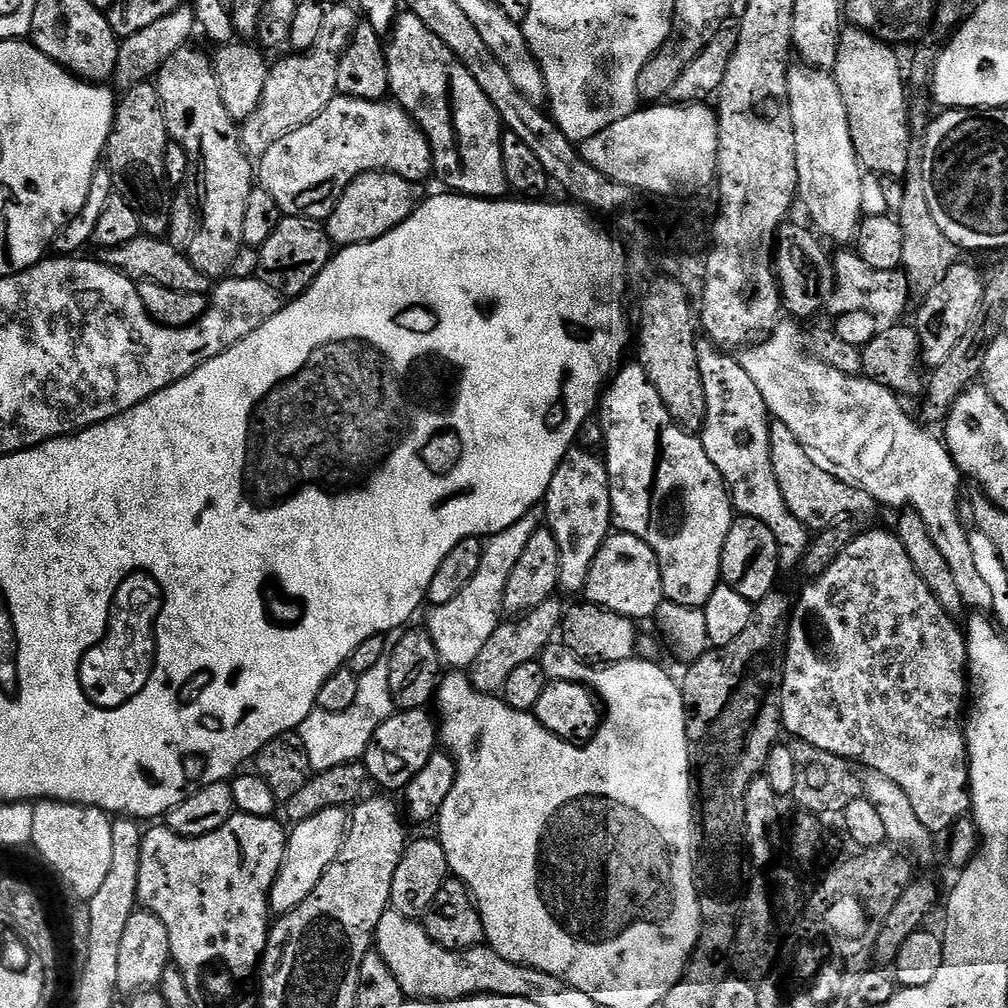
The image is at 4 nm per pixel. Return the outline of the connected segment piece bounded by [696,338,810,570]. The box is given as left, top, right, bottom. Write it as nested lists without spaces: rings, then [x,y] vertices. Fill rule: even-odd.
[[[707,338],[697,339],[696,349],[708,407],[699,433],[706,454],[710,454],[710,462],[714,462],[714,466],[718,466],[718,474],[722,474],[733,509],[740,516],[758,518],[758,522],[766,522],[766,526],[770,526],[770,534],[774,534],[778,542],[781,569],[788,570],[795,564],[797,567],[808,549],[810,532],[804,523],[790,514],[790,506],[786,506],[786,498],[782,498],[782,490],[778,490],[778,478],[774,478],[770,458],[770,413],[766,402],[758,386],[754,386],[754,378],[746,374],[735,355],[716,347]]]

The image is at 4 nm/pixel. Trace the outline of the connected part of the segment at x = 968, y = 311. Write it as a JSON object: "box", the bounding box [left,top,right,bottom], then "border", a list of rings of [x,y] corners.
{"box":[914,262,985,369],"border":[[[957,262],[946,270],[946,278],[942,278],[942,282],[938,282],[938,286],[919,301],[914,327],[920,339],[920,358],[925,369],[942,366],[944,359],[954,351],[954,346],[962,342],[962,334],[970,330],[974,318],[980,313],[984,281],[985,277],[982,272],[980,276],[978,269]]]}

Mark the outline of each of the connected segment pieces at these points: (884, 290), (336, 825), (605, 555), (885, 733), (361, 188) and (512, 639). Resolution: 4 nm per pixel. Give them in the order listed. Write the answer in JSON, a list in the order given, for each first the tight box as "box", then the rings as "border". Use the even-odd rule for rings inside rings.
[{"box":[826,250,910,322],"border":[[[840,250],[840,253],[835,253],[832,270],[836,276],[836,285],[832,290],[832,296],[829,298],[826,308],[830,313],[833,312],[833,317],[850,316],[857,312],[871,312],[877,318],[883,318],[885,321],[892,322],[900,316],[908,308],[908,300],[910,301],[910,293],[908,291],[908,283],[904,277],[903,271],[897,270],[874,270],[874,266],[866,266],[866,262],[862,262],[862,258],[856,255],[852,250]]]},{"box":[270,808,350,913],"border":[[[343,808],[322,810],[322,814],[314,814],[314,818],[306,818],[291,825],[288,832],[288,845],[284,851],[284,861],[278,870],[278,878],[272,887],[270,908],[273,913],[292,912],[322,882],[322,874],[338,858],[338,850],[342,850],[342,842],[348,835],[350,816]]]},{"box":[583,532,665,622],"border":[[[616,532],[609,535],[607,542],[600,547],[590,566],[590,574],[586,578],[583,595],[587,603],[597,604],[606,610],[614,610],[614,614],[628,616],[637,622],[643,622],[647,616],[648,618],[655,617],[656,611],[659,610],[665,598],[662,590],[662,574],[654,550],[650,550],[650,546],[642,538],[631,536],[629,532]]]},{"box":[780,528,972,834],"border":[[[876,528],[873,532],[868,532],[868,530],[861,531],[860,535],[855,536],[850,542],[850,546],[846,546],[846,550],[842,550],[842,554],[838,554],[838,558],[825,572],[818,577],[809,579],[807,583],[808,585],[801,590],[800,597],[795,597],[792,621],[788,623],[788,650],[784,654],[784,681],[782,682],[782,694],[780,695],[780,722],[783,731],[787,735],[789,732],[789,737],[805,740],[810,746],[818,746],[818,750],[826,750],[830,754],[838,754],[844,760],[853,761],[857,765],[865,764],[863,766],[865,769],[890,778],[890,782],[894,782],[897,786],[902,786],[902,791],[910,797],[910,802],[914,805],[914,811],[917,812],[918,818],[922,821],[922,826],[926,826],[928,832],[933,834],[939,834],[939,832],[941,834],[947,833],[952,829],[956,820],[962,816],[969,815],[972,807],[972,789],[968,787],[970,782],[970,774],[968,773],[968,737],[966,735],[966,724],[962,719],[962,713],[966,708],[966,669],[968,666],[968,641],[965,629],[961,625],[960,628],[956,625],[959,623],[942,608],[938,598],[930,592],[926,582],[918,576],[918,570],[914,568],[914,562],[910,562],[910,554],[906,554],[906,546],[902,546],[902,542],[896,536],[895,531],[892,530],[883,532],[882,529]]]},{"box":[326,172,425,249],"border":[[[364,172],[338,198],[334,210],[329,214],[326,227],[328,237],[337,249],[369,244],[382,238],[390,230],[394,230],[410,214],[414,214],[417,204],[425,199],[423,187],[413,181],[402,178],[397,172]]]},{"box":[470,598,566,693],"border":[[[556,598],[547,600],[534,606],[534,610],[517,615],[515,618],[505,619],[498,626],[498,630],[490,634],[490,642],[486,642],[486,647],[479,652],[478,658],[470,669],[472,687],[477,692],[499,693],[504,687],[506,678],[510,678],[510,674],[516,667],[537,659],[540,651],[553,643],[566,611],[565,605],[560,605],[558,601],[559,599]]]}]

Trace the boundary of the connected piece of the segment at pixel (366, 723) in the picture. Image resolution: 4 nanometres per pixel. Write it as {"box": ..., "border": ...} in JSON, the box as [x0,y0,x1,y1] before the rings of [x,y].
{"box":[298,659,397,773],"border":[[[385,659],[360,677],[358,699],[354,701],[354,706],[350,706],[350,710],[342,710],[342,714],[313,710],[300,723],[298,731],[306,745],[306,758],[310,758],[313,773],[330,770],[330,766],[359,761],[370,746],[370,738],[374,738],[374,730],[378,730],[378,726],[390,719],[395,711],[397,706],[390,694],[390,662]]]}

